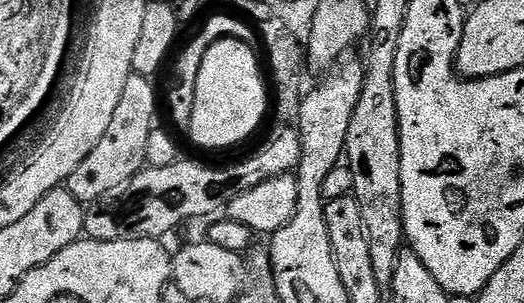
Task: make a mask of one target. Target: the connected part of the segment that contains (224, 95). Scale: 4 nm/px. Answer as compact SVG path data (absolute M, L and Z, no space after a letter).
M235 35L222 38L211 44L202 58L192 117L186 129L187 135L192 135L193 142L200 148L232 148L250 139L264 115L270 112L270 92L264 89L260 60L255 50L240 39L244 38Z

